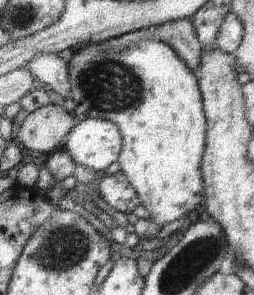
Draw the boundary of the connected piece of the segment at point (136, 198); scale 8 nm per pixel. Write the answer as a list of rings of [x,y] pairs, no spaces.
[[[123,171],[105,175],[98,184],[105,203],[122,213],[134,213],[138,205],[143,205],[138,192]]]

